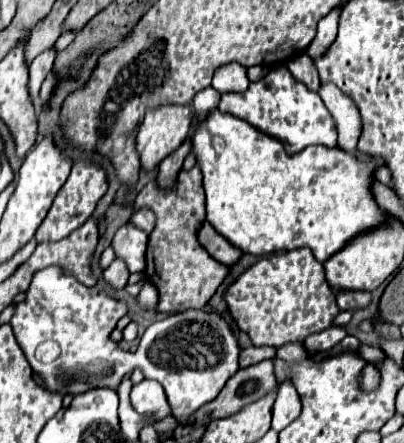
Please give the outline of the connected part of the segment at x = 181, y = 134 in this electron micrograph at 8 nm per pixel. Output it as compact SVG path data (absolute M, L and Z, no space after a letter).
M164 106L146 112L136 134L136 152L144 172L154 170L188 138L190 120L190 106Z

